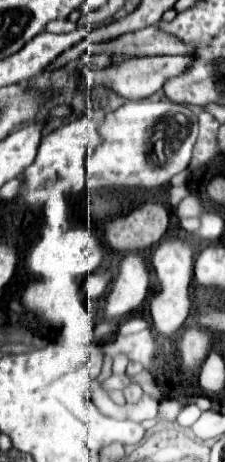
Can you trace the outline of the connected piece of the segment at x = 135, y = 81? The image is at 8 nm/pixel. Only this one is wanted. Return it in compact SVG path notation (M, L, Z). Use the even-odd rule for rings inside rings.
M145 56L145 58L131 58L129 62L121 62L121 66L109 66L109 70L89 70L83 68L83 88L91 88L95 84L105 84L109 86L113 92L117 92L123 98L129 100L141 100L147 98L151 94L155 94L157 90L161 90L165 86L165 82L169 78L181 76L185 74L185 70L189 70L189 64L193 64L191 56Z

